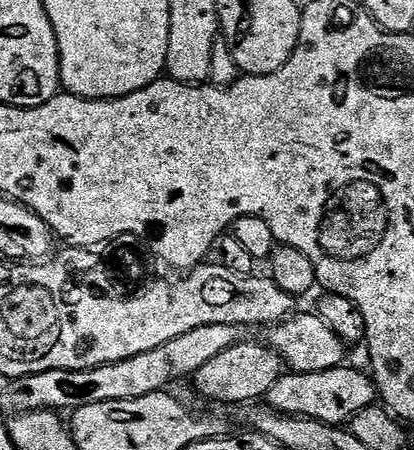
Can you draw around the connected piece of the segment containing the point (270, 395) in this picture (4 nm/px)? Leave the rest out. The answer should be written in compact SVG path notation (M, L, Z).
M340 366L333 370L317 370L316 372L288 371L267 391L265 397L266 407L272 412L284 412L287 416L304 416L322 424L346 425L361 410L372 407L377 400L374 379L366 371L364 371L365 373L358 372L355 368L347 367Z

